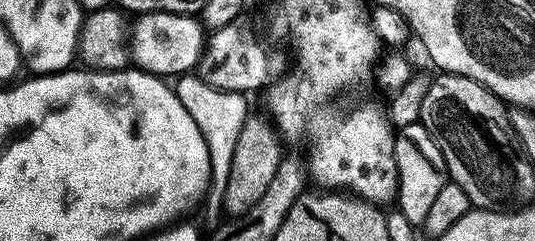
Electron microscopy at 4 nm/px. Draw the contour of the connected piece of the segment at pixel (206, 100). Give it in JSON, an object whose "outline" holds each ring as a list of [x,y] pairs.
{"outline":[[[193,73],[180,76],[176,80],[175,90],[180,103],[187,109],[187,113],[191,115],[192,120],[203,133],[207,145],[210,186],[206,191],[205,217],[209,222],[216,224],[218,215],[219,217],[221,215],[223,193],[226,191],[227,178],[230,176],[231,159],[234,157],[236,142],[239,141],[239,133],[242,132],[245,120],[249,115],[245,103],[246,96],[242,92],[219,90],[217,87],[203,82]]]}

